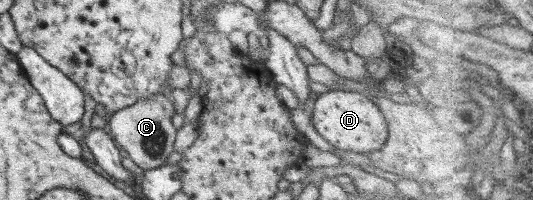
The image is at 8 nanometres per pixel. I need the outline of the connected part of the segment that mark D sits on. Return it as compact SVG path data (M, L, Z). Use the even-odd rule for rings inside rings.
M334 89L320 93L311 103L311 123L314 131L328 144L340 150L370 153L378 151L387 139L386 120L374 102L362 93Z

